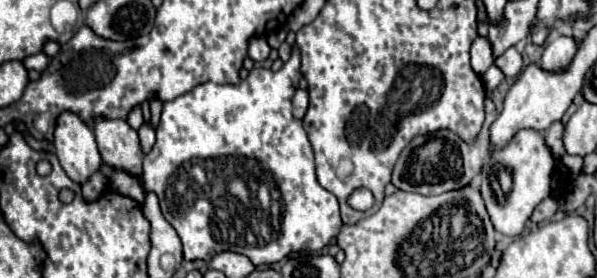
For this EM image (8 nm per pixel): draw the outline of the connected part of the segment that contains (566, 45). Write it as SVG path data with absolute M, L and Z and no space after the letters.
M558 35L554 41L550 41L542 55L542 69L546 71L560 71L570 65L574 59L574 53L578 49L578 41L574 37Z

